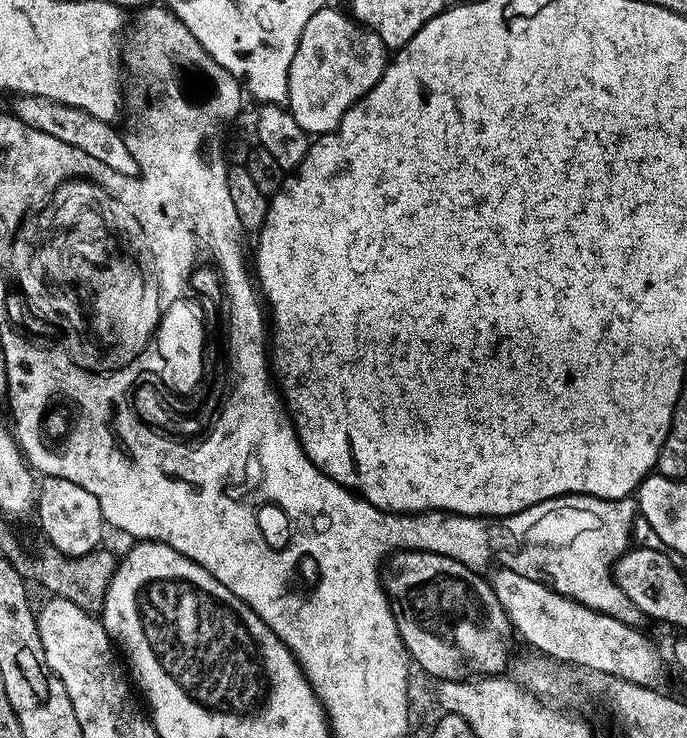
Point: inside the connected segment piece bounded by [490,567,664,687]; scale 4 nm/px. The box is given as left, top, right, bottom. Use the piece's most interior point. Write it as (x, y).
(560, 628)

